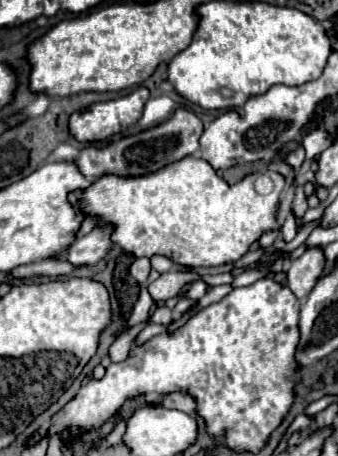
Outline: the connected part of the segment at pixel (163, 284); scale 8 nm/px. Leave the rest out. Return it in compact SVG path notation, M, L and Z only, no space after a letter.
M181 271L163 273L157 281L153 281L149 285L149 293L155 301L167 301L167 299L175 297L185 283L195 281L195 279L199 279L199 275L195 275L195 273L181 273Z

